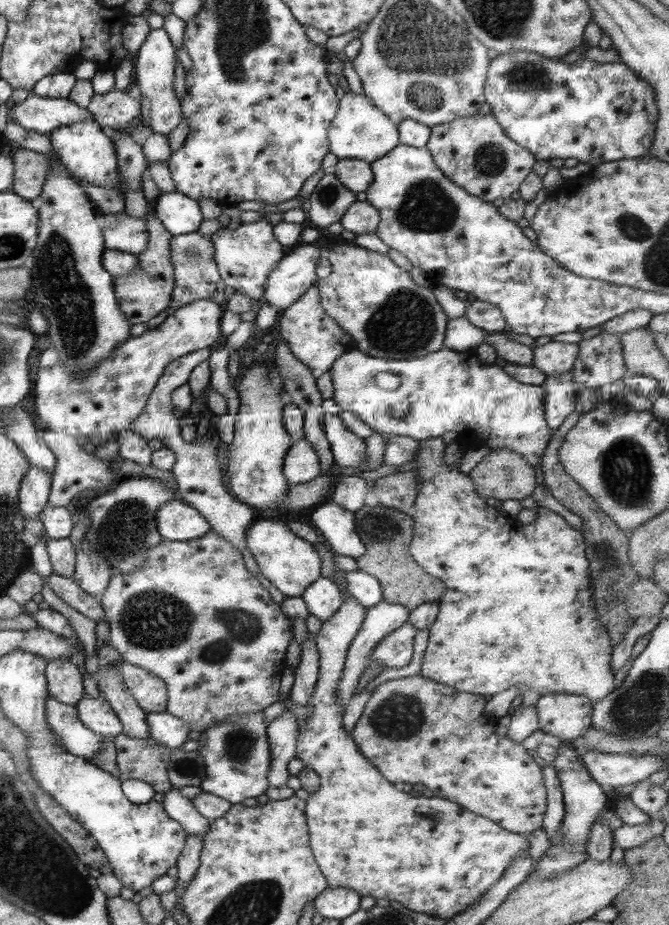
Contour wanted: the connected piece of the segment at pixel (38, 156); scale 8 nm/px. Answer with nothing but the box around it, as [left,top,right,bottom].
[9,148,48,203]

